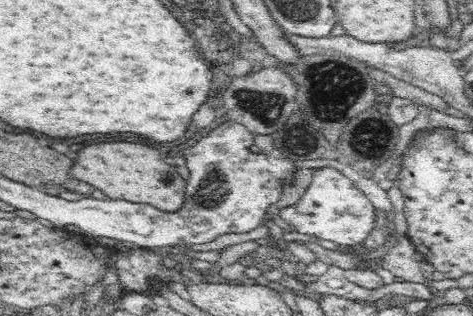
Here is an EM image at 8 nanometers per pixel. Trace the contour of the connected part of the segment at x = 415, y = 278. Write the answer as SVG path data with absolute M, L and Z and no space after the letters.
M402 238L383 256L384 269L390 271L394 277L402 278L404 282L427 284L424 266L414 260L414 253L415 248L409 240Z

